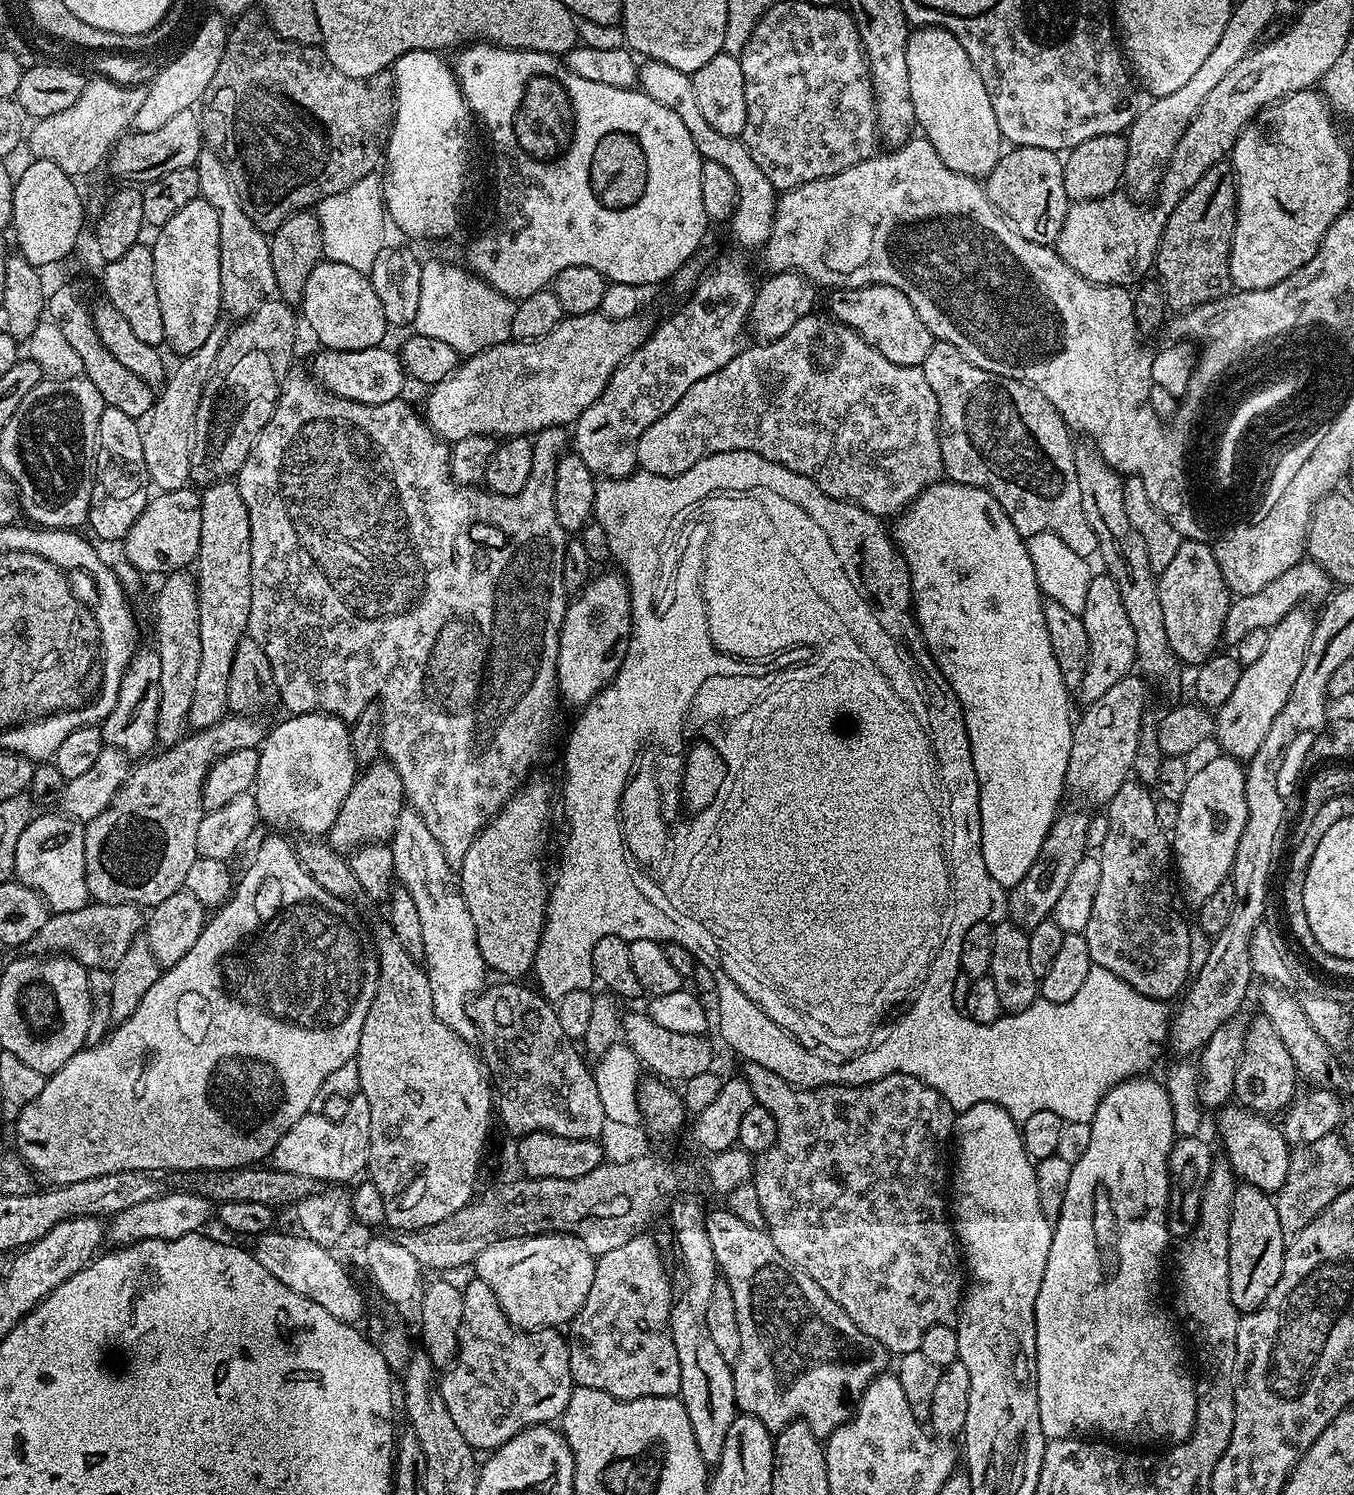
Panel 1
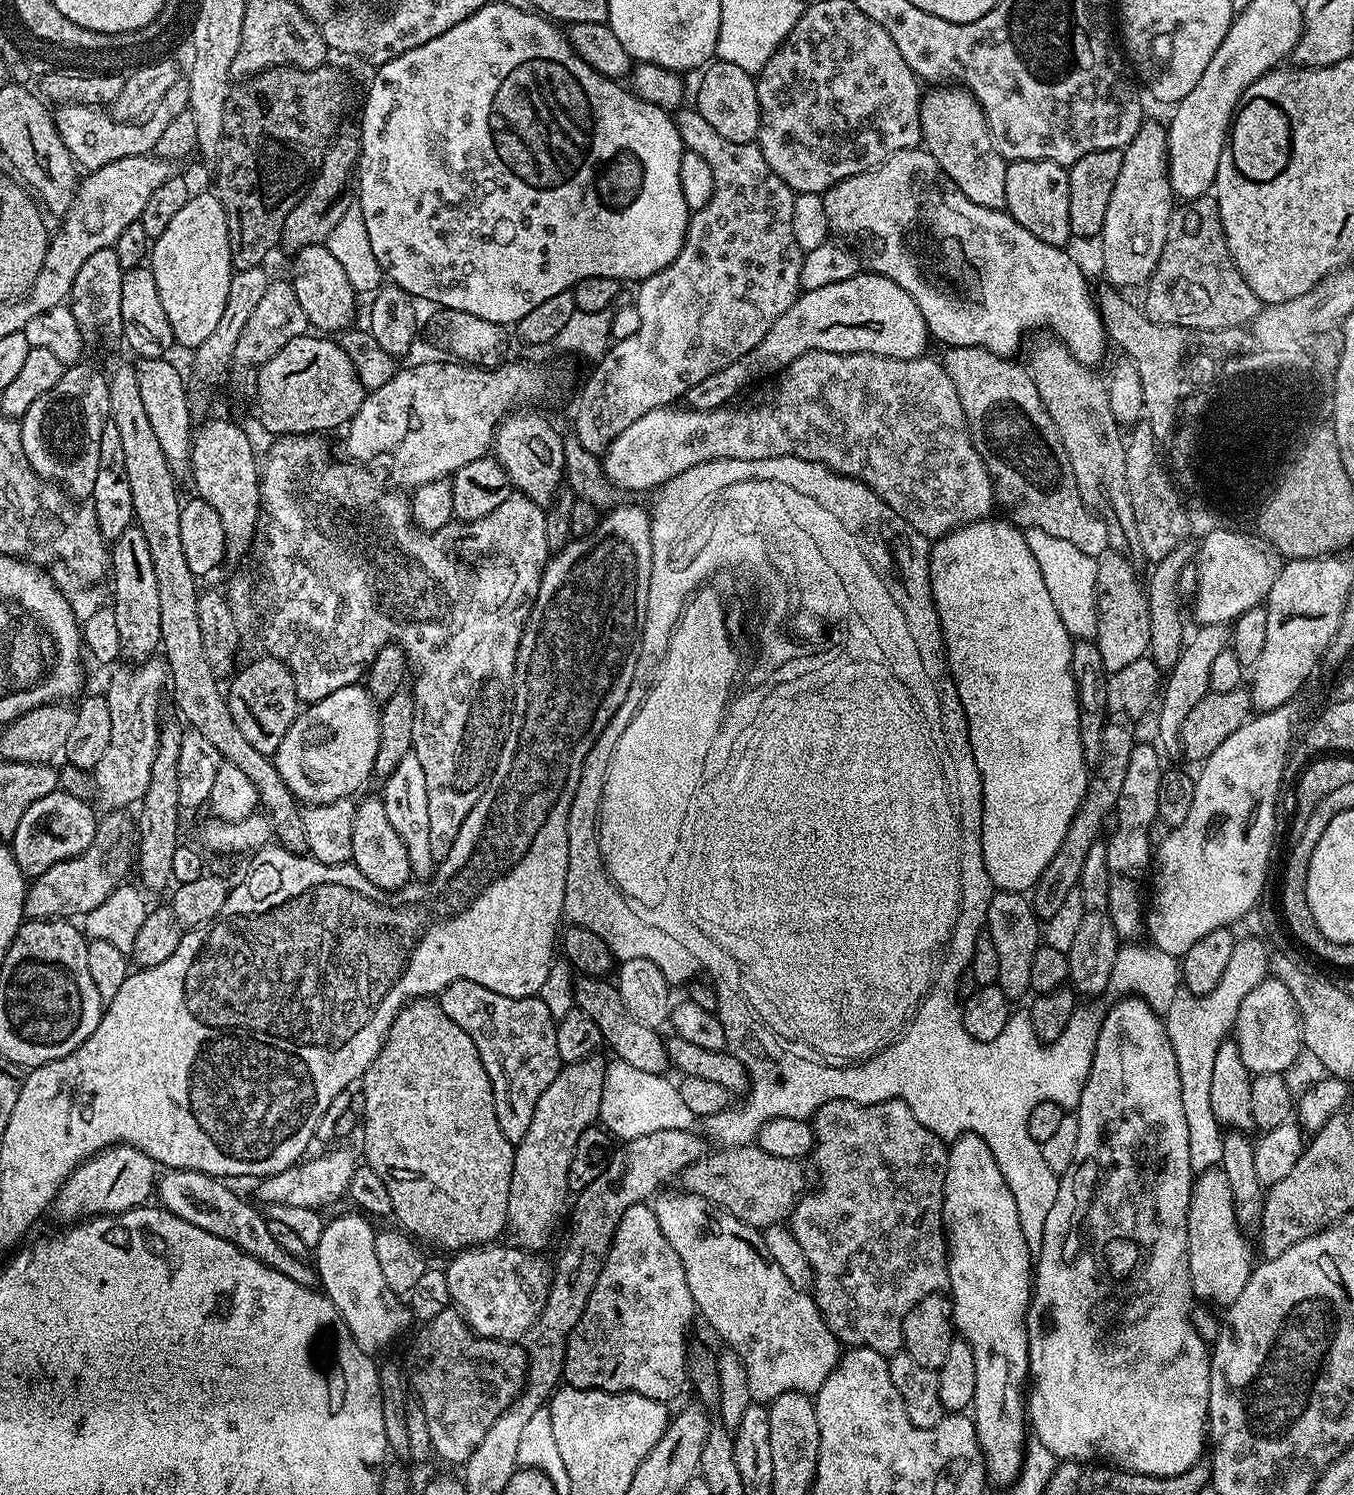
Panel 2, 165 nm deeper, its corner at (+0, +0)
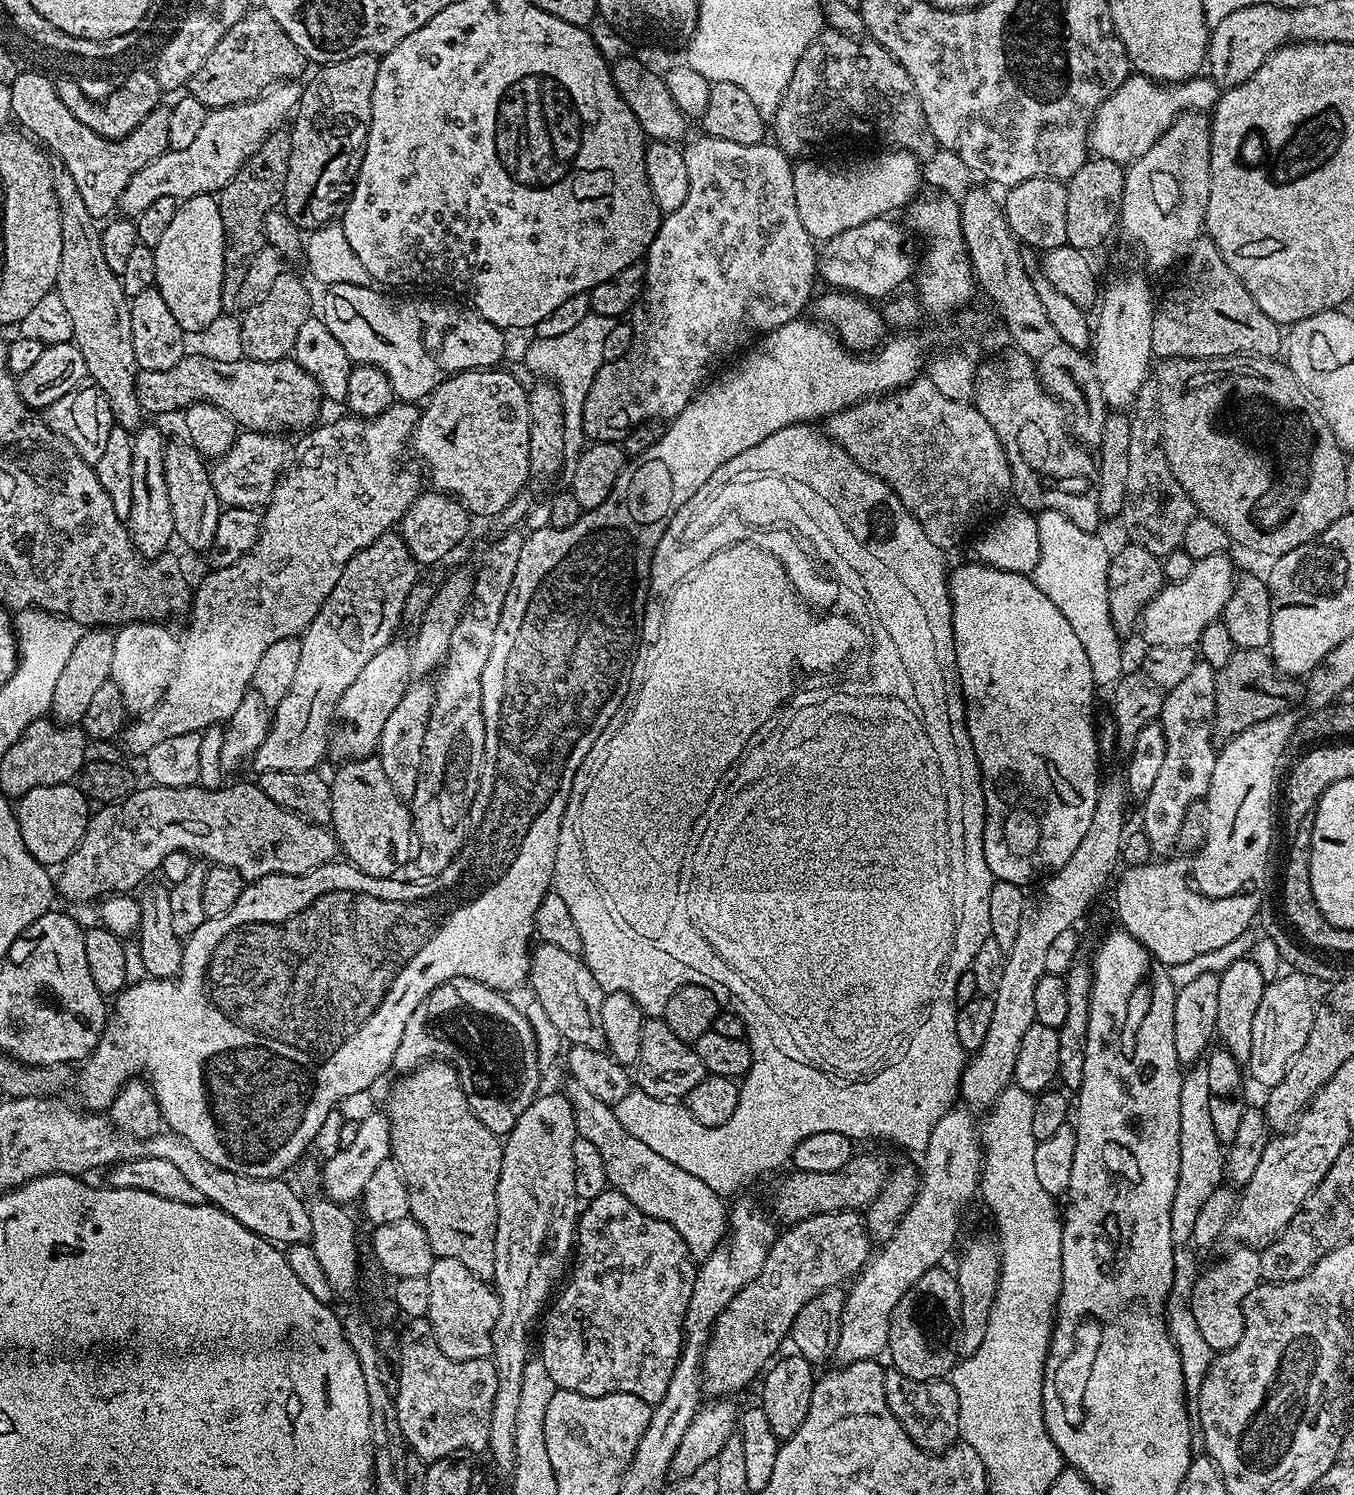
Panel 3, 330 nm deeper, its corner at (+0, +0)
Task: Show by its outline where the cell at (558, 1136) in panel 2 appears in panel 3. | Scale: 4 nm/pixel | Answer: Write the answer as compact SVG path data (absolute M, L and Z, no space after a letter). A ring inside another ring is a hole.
M537 1095L531 1106L518 1118L514 1130L503 1141L502 1170L498 1174L498 1218L496 1219L496 1241L494 1242L494 1274L492 1280L496 1297L500 1300L498 1322L492 1331L492 1365L498 1374L498 1390L494 1393L494 1406L490 1410L490 1434L487 1451L504 1478L511 1477L515 1469L515 1430L518 1423L518 1402L522 1391L522 1370L530 1358L528 1331L549 1301L552 1279L564 1259L569 1259L576 1238L578 1219L578 1197L574 1190L574 1142L576 1134L576 1112L567 1095Z

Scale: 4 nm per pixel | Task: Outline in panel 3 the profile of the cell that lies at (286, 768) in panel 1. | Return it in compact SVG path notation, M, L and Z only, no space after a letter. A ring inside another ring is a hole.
M400 638L393 639L362 668L358 678L354 679L337 702L336 721L330 744L340 758L370 756L379 749L386 718L390 718L394 706L402 702L402 694L410 683L408 647L409 645L405 641L404 643L400 641Z

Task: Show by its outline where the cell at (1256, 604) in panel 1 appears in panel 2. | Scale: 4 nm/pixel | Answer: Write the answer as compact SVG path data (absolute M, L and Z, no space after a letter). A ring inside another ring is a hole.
M1202 624L1195 629L1197 632L1187 637L1183 650L1178 654L1178 662L1167 673L1162 686L1162 697L1158 702L1160 717L1156 720L1156 732L1160 735L1158 744L1165 753L1179 757L1180 731L1182 722L1186 722L1186 714L1202 702L1202 698L1210 690L1210 666L1230 644L1230 628L1226 624Z

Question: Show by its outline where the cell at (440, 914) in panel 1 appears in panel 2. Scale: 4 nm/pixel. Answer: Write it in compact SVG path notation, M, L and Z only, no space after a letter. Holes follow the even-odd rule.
M407 752L402 762L394 766L392 773L383 777L382 784L386 818L390 818L390 826L398 830L398 838L402 838L402 846L406 846L413 877L431 877L438 861L430 854L430 798L426 798L426 774L422 771L422 762L418 762L416 753Z

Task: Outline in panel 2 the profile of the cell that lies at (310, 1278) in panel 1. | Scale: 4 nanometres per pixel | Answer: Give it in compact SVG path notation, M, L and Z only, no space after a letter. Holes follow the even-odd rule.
M170 1168L159 1173L154 1185L154 1192L157 1197L160 1195L160 1200L158 1200L159 1207L165 1208L165 1210L174 1213L178 1218L182 1218L186 1222L190 1222L190 1226L198 1226L202 1230L206 1230L210 1234L214 1234L218 1238L230 1242L234 1246L238 1246L238 1250L250 1254L255 1260L260 1260L274 1270L286 1274L286 1278L294 1278L294 1282L309 1286L315 1285L318 1279L313 1265L307 1259L290 1254L282 1246L278 1246L278 1242L274 1242L274 1238L270 1234L268 1220L265 1219L262 1212L262 1217L260 1217L258 1210L260 1208L255 1203L252 1203L253 1205L247 1204L234 1189L227 1188L224 1184L227 1183L223 1179L208 1176L204 1172L195 1172L194 1170L186 1170L185 1168Z

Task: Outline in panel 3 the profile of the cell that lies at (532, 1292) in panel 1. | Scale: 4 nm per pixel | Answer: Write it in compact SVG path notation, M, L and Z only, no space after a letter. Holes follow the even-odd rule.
M445 1256L433 1259L429 1270L428 1285L430 1286L430 1304L426 1319L432 1327L432 1336L436 1339L438 1350L446 1354L451 1360L483 1360L492 1355L492 1331L494 1322L498 1322L500 1300L496 1297L495 1287L487 1280L481 1280L461 1260L446 1258Z

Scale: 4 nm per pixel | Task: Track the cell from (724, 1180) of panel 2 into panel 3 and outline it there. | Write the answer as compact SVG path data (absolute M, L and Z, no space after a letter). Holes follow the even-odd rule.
M860 1154L853 1155L852 1160L846 1162L846 1166L841 1166L839 1170L825 1170L823 1174L795 1170L789 1173L773 1190L772 1208L770 1207L771 1215L784 1226L797 1224L818 1214L867 1209L890 1176L889 1169L884 1169L884 1164L878 1157Z

